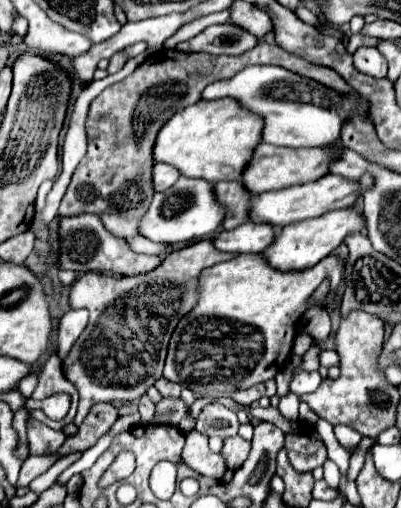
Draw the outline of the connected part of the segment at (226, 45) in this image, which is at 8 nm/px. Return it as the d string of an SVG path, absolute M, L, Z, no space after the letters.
M216 24L202 30L198 36L180 42L176 48L180 52L208 52L208 54L230 54L238 56L258 42L250 32L242 32L242 28L232 28L232 24Z

